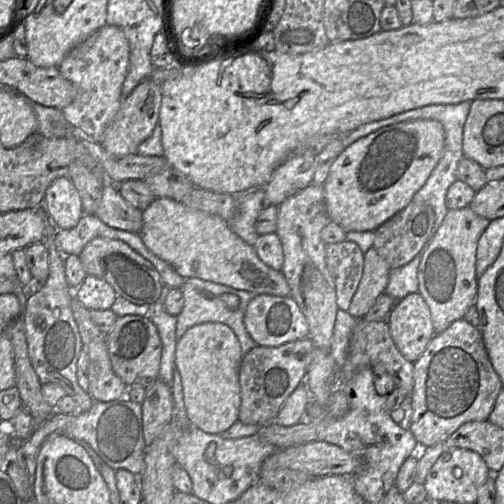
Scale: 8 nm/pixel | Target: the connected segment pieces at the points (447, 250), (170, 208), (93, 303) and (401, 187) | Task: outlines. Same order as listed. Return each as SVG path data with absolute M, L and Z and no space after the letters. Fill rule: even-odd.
M470 207L448 210L421 258L418 292L429 306L435 334L464 318L467 310L476 304L476 252L478 241L489 223L490 220L477 215Z
M156 198L144 211L139 232L145 246L184 277L199 278L253 294L290 296L282 271L267 266L254 246L237 236L218 215L190 208L170 198Z
M88 274L74 290L74 296L89 310L110 309L117 297L114 289L106 280Z
M416 119L380 128L346 147L323 184L330 221L346 232L375 231L403 210L424 186L442 156L444 141L439 121Z

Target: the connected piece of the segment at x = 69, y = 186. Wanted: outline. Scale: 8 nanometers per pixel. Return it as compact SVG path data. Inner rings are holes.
M68 177L57 178L50 184L43 208L56 229L74 228L84 214L80 195Z

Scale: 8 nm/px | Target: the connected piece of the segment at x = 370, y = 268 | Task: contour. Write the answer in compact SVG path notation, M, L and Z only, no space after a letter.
M373 246L364 254L362 278L348 310L353 317L362 319L376 299L385 293L390 271L390 265Z

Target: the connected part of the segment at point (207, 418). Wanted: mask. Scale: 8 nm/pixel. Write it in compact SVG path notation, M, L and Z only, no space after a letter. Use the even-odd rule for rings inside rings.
M223 323L195 325L177 340L175 366L181 377L185 409L192 425L206 433L219 434L238 421L242 357L237 336Z

